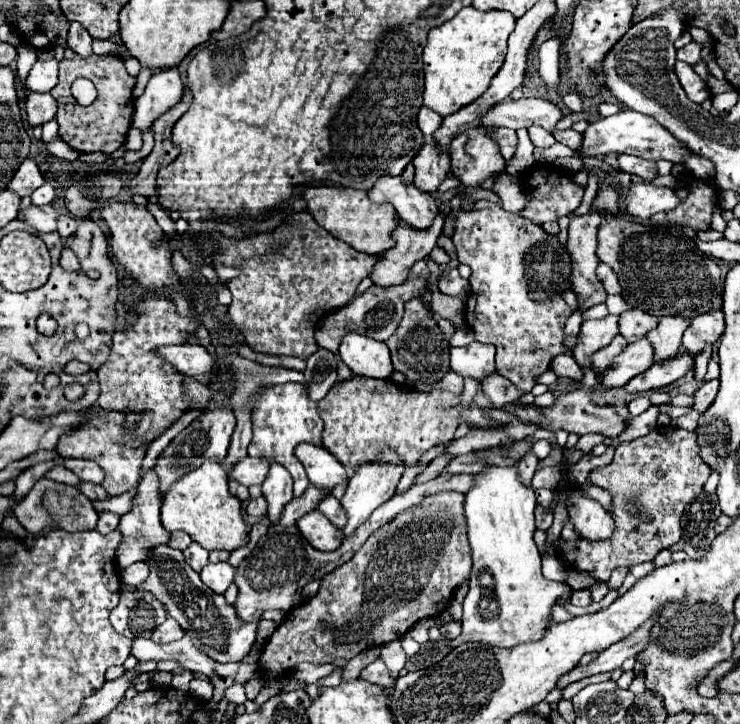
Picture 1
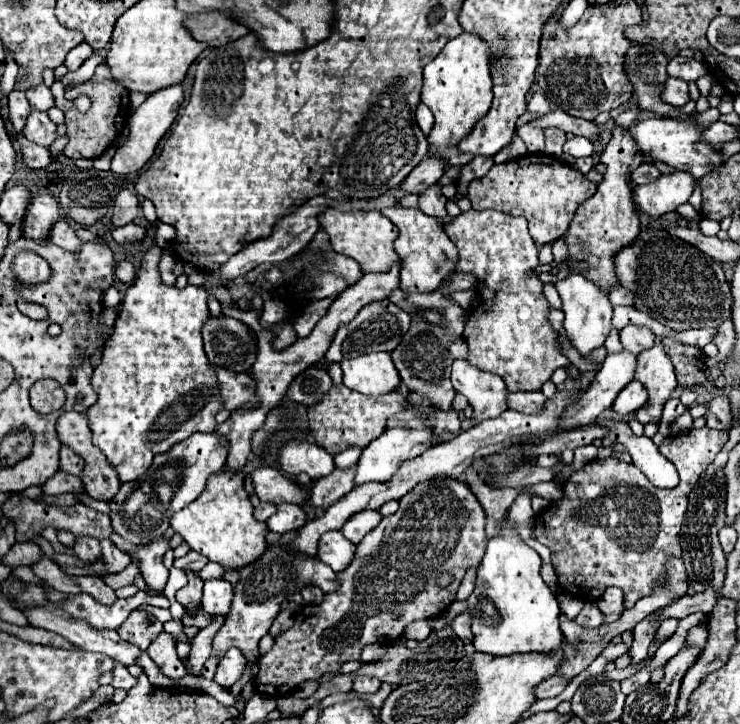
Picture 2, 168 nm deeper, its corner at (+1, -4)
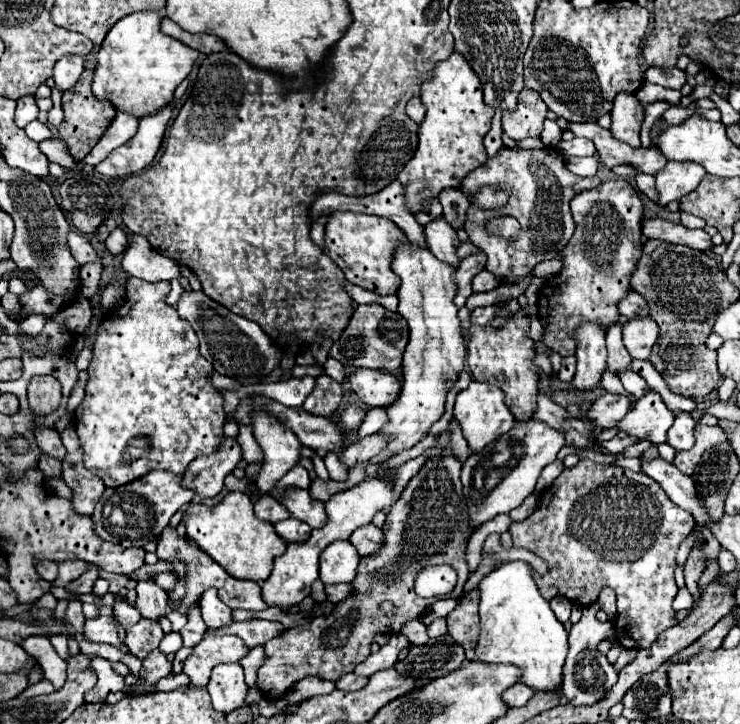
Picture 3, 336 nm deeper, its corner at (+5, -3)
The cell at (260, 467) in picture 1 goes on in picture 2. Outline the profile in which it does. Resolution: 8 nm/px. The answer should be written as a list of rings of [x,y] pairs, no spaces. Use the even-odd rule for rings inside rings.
[[[259,466],[257,470],[253,470],[251,482],[261,502],[303,504],[307,496],[307,492],[301,490],[301,486],[295,486],[291,478],[285,478],[277,468],[271,466]]]

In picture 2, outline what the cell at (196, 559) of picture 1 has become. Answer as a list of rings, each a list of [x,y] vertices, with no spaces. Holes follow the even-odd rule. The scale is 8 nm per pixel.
[[[185,570],[185,574],[187,574],[187,578],[189,578],[189,582],[187,582],[185,588],[181,588],[181,590],[175,594],[175,598],[177,598],[177,602],[181,602],[181,604],[187,608],[187,606],[197,604],[197,602],[201,600],[203,580],[201,580],[199,574],[193,572],[193,570]]]

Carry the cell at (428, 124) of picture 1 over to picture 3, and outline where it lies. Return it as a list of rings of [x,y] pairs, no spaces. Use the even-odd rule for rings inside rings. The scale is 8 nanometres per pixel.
[[[411,97],[409,103],[407,103],[407,115],[415,121],[415,123],[421,123],[423,117],[425,117],[425,107],[421,103],[419,97]]]

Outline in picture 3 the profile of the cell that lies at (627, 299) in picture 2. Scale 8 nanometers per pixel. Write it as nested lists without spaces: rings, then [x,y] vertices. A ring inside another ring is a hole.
[[[631,291],[631,293],[625,297],[625,301],[619,303],[619,311],[621,311],[621,315],[625,315],[625,317],[629,317],[629,319],[647,317],[647,315],[649,315],[647,301],[645,301],[639,293],[635,293],[635,291]]]

